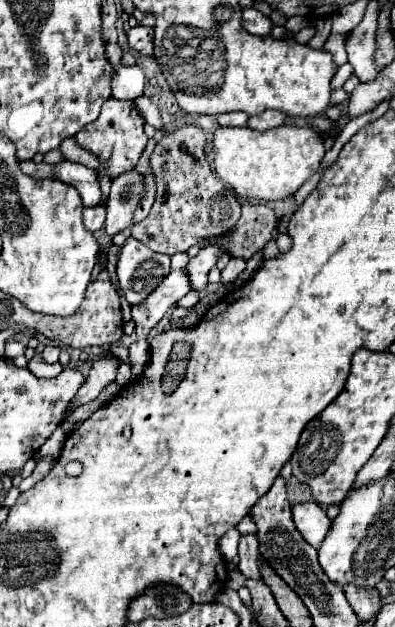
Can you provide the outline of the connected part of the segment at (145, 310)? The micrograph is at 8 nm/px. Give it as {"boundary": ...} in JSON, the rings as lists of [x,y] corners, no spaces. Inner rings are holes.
{"boundary":[[[185,269],[171,271],[161,285],[139,305],[133,305],[133,321],[135,321],[135,333],[139,337],[147,337],[149,331],[161,321],[161,317],[177,305],[177,301],[191,291],[189,275]]]}

